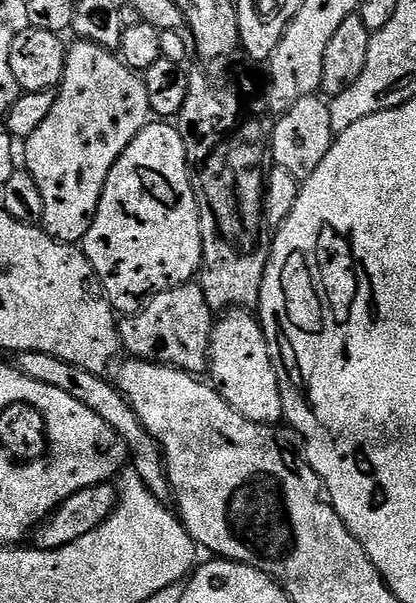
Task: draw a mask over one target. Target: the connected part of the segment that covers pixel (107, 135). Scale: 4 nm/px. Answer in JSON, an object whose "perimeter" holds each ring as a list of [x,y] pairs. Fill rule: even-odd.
{"perimeter":[[[75,40],[66,50],[66,66],[64,67],[64,75],[62,83],[58,86],[56,92],[58,98],[52,107],[52,112],[48,114],[48,119],[44,119],[44,123],[40,123],[40,127],[36,127],[36,131],[32,131],[32,135],[25,138],[26,145],[26,165],[25,172],[32,175],[32,179],[36,179],[36,187],[40,187],[40,195],[44,199],[44,215],[40,222],[41,228],[45,229],[46,234],[53,237],[55,241],[65,241],[67,243],[80,243],[88,235],[88,227],[92,227],[92,219],[98,210],[100,203],[100,195],[104,191],[104,183],[108,179],[108,171],[112,171],[112,167],[116,163],[116,159],[124,151],[124,147],[128,147],[128,143],[132,143],[132,139],[136,139],[136,135],[151,120],[150,104],[148,103],[148,91],[146,90],[146,82],[135,70],[130,69],[122,62],[121,56],[117,52],[100,47],[91,41]]]}

